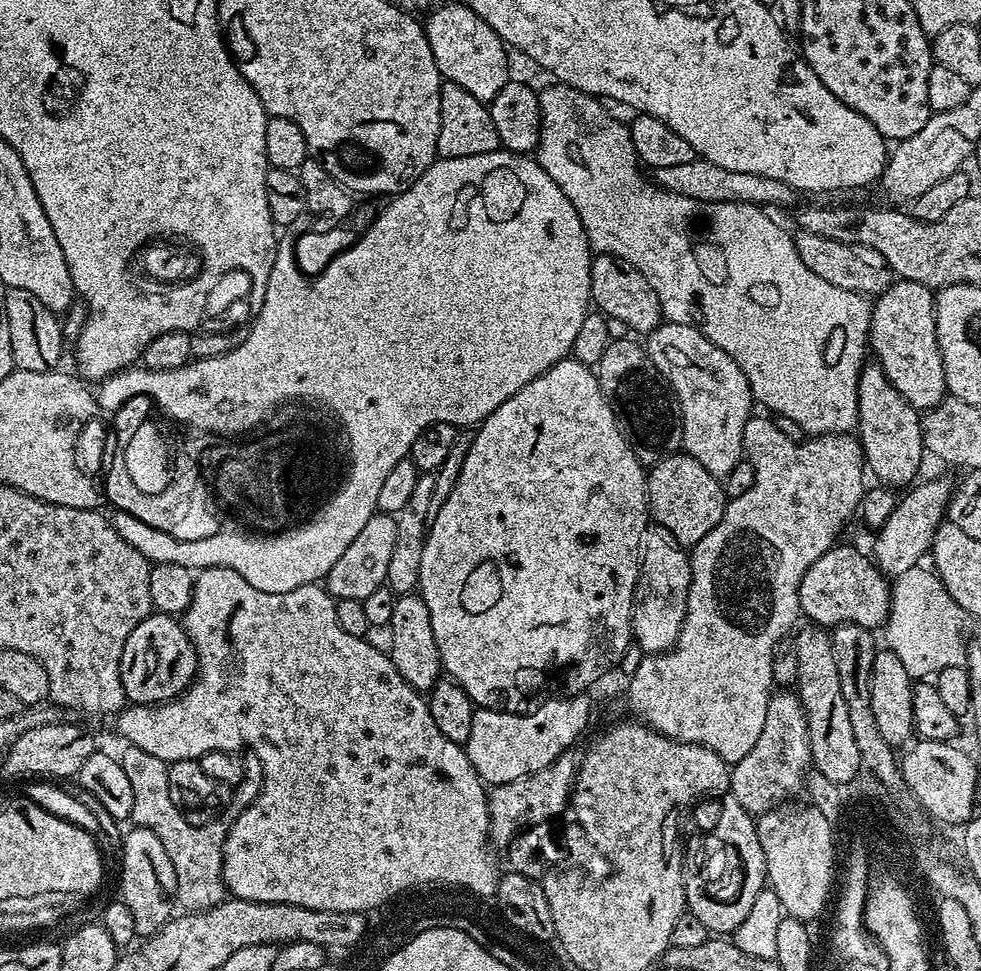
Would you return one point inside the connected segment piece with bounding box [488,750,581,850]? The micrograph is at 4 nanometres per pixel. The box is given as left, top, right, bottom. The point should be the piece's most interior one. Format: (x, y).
(535, 799)

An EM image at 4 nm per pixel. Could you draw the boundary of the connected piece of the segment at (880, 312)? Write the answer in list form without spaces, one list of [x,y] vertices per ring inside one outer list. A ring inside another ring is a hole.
[[[897,279],[885,292],[875,297],[868,326],[870,352],[880,365],[880,371],[918,410],[929,410],[946,397],[946,374],[936,334],[936,301],[933,289],[913,280]]]

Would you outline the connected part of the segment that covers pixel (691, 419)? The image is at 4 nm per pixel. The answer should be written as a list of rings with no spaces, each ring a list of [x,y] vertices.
[[[660,323],[652,332],[647,333],[646,351],[662,378],[668,381],[676,403],[680,405],[680,421],[684,431],[683,451],[702,462],[702,466],[706,466],[712,476],[723,478],[730,474],[730,470],[734,470],[736,463],[744,456],[746,422],[754,415],[750,382],[746,382],[746,374],[742,374],[738,362],[734,362],[726,350],[714,346],[714,342],[710,342],[710,338],[706,338],[694,326],[685,324]]]

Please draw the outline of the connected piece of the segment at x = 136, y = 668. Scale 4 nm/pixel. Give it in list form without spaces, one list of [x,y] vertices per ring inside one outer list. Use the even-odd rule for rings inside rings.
[[[163,614],[147,616],[134,630],[130,630],[130,638],[126,638],[126,646],[122,650],[122,662],[120,673],[122,674],[122,686],[125,697],[133,705],[137,704],[164,704],[176,696],[184,693],[185,688],[194,679],[196,667],[196,652],[192,649],[190,638],[184,632],[183,623],[177,617]]]

